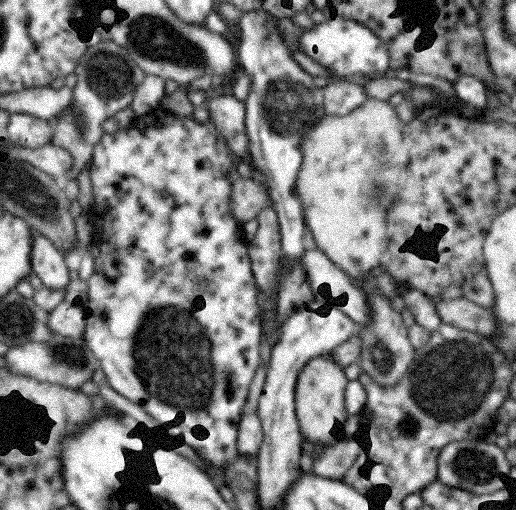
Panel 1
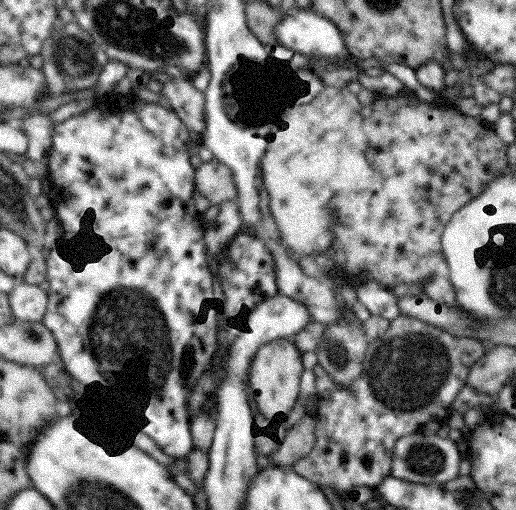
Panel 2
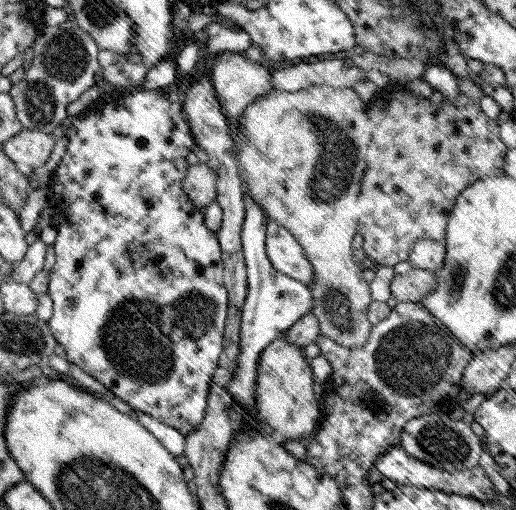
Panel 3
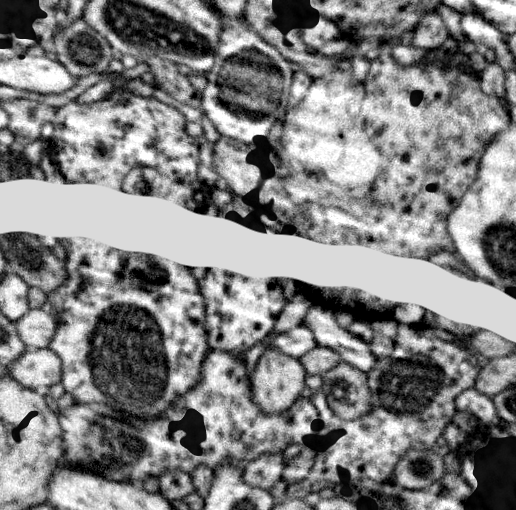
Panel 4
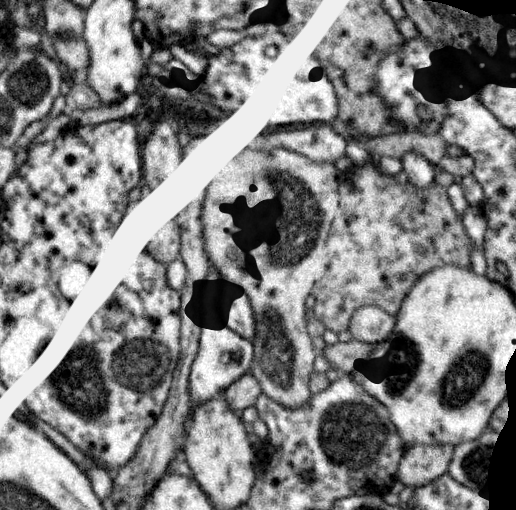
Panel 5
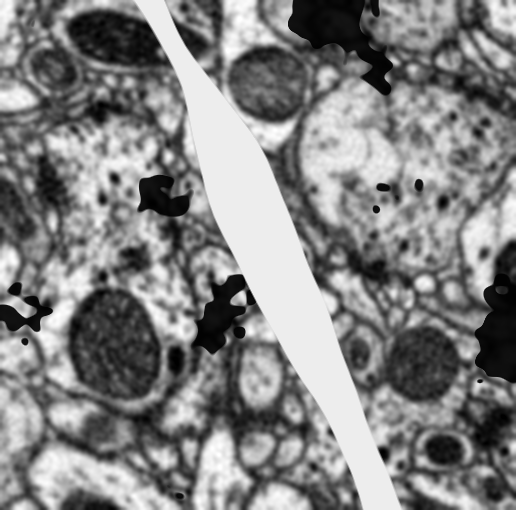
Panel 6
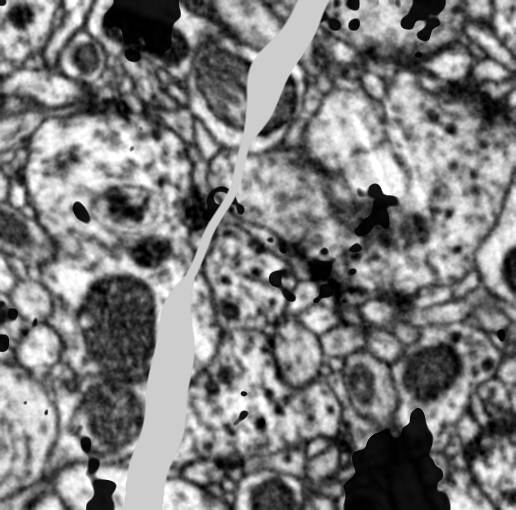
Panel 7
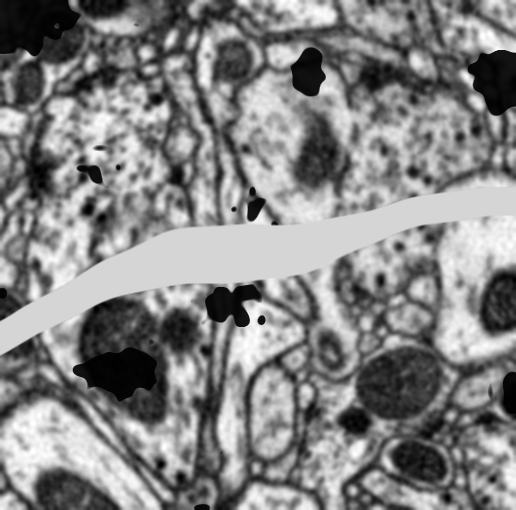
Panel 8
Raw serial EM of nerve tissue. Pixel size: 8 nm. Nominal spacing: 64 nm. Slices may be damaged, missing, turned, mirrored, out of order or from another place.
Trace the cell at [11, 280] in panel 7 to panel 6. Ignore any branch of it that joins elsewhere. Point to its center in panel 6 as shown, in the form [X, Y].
[6, 268]

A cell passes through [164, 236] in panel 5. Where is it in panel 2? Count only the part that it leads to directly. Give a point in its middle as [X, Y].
[217, 183]

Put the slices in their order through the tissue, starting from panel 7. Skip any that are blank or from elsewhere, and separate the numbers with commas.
7, 4, 6, 2, 1, 8, 3, 5

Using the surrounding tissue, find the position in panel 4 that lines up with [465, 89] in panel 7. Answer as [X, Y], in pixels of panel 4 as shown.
[439, 50]

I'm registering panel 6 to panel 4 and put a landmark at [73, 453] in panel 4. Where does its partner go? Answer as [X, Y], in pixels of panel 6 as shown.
[62, 445]

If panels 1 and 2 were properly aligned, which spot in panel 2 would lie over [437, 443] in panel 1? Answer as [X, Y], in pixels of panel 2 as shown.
[390, 434]

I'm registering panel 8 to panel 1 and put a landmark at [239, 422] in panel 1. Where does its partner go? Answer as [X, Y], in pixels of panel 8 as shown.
[197, 449]

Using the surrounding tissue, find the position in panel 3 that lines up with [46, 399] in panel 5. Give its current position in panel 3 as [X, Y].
[107, 364]

